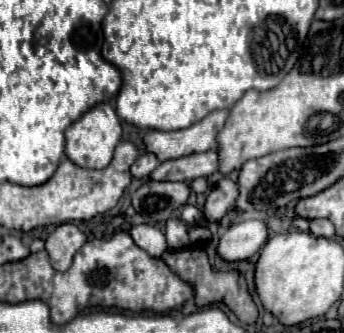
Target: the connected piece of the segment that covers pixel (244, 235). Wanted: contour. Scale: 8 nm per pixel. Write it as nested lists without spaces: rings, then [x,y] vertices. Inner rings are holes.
[[[245,220],[239,224],[231,224],[221,234],[215,250],[225,262],[239,262],[253,258],[265,240],[267,226],[259,220]]]

